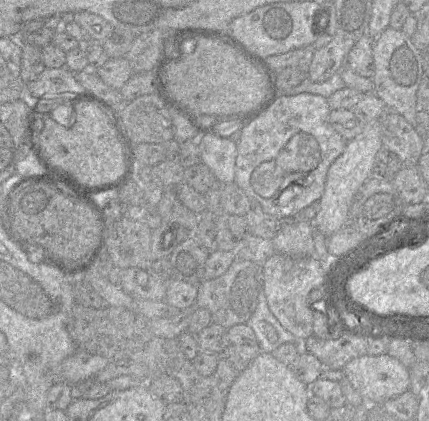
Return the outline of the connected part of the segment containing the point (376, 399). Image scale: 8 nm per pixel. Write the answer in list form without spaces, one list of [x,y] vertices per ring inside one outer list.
[[[385,353],[363,355],[344,366],[344,375],[370,405],[382,405],[410,388],[410,369]]]

